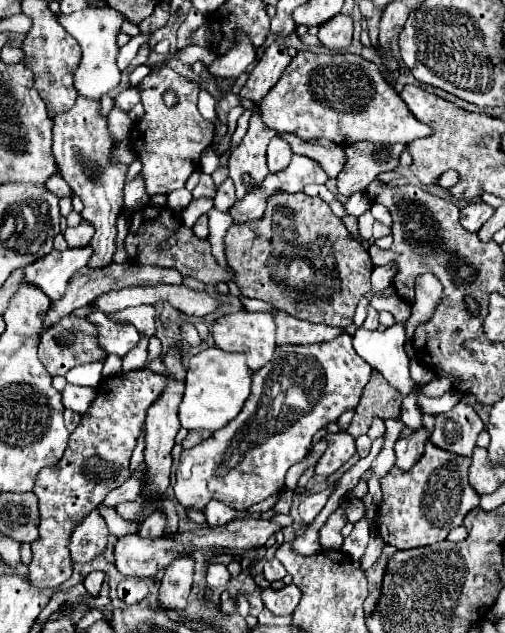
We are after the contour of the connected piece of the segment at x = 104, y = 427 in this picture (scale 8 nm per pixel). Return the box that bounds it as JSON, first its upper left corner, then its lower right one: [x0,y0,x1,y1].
[29,369,167,589]

